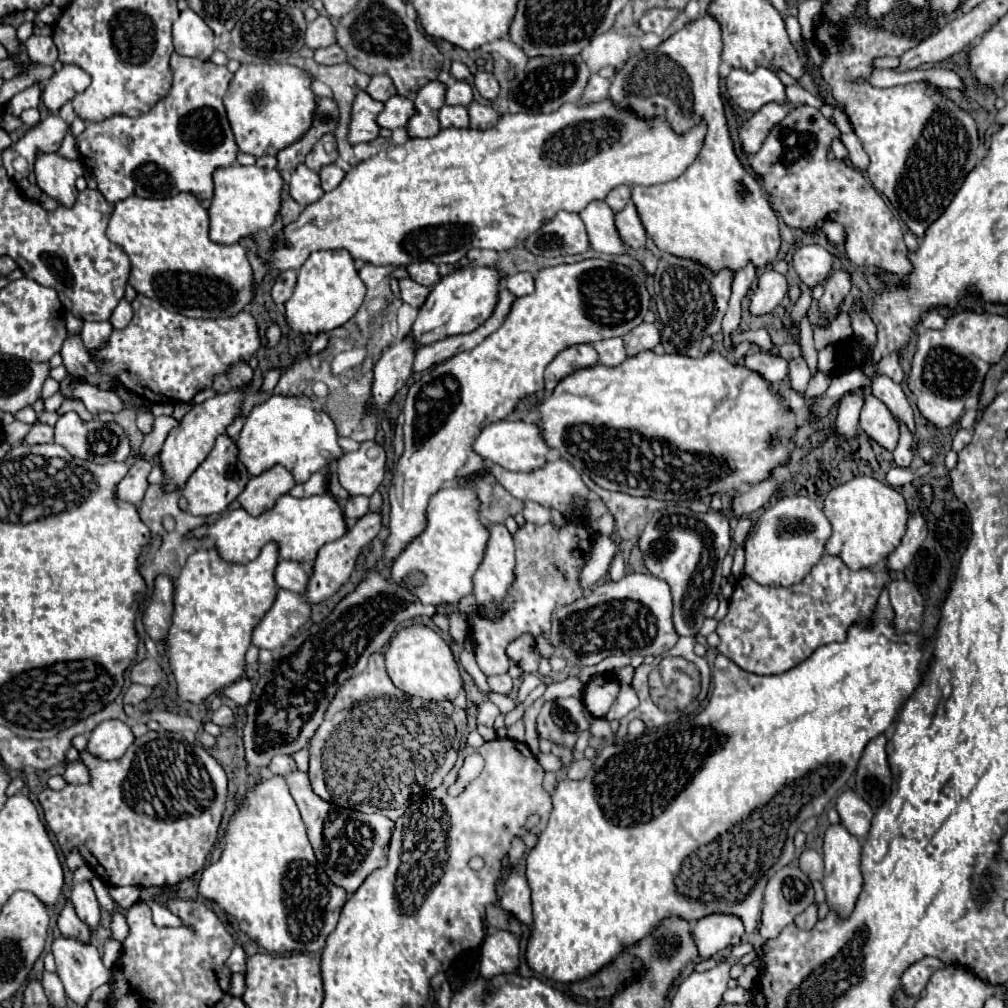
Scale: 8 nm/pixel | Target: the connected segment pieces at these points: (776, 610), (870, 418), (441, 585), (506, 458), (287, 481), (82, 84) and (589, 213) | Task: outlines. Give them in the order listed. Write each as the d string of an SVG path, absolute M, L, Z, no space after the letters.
M824 555L802 583L790 587L768 587L742 577L734 587L728 615L716 629L720 635L718 651L756 675L784 673L808 659L816 647L844 641L852 623L866 623L888 581L890 575L886 571L852 571L834 555Z
M874 395L864 397L862 413L860 413L860 427L884 449L894 451L898 443L898 421L892 417L888 407L876 399Z
M454 480L445 483L439 489L436 495L432 495L430 505L428 505L428 527L422 535L418 535L402 553L400 557L394 561L392 569L390 569L390 577L410 589L424 605L454 605L458 603L464 595L472 593L472 577L478 569L478 565L484 559L484 551L486 551L486 543L488 543L488 527L480 521L480 499L476 495L474 489L463 487L462 480Z
M496 421L482 429L478 439L474 441L474 451L484 457L486 463L498 463L510 471L534 471L536 467L544 467L546 455L550 447L542 439L542 431L538 423L524 421Z
M274 465L262 475L252 477L246 489L238 495L238 501L250 515L262 515L264 511L272 509L276 499L280 495L286 495L294 485L296 483L292 479L292 473L280 465Z
M58 65L54 77L48 81L42 101L50 111L58 111L74 95L82 93L90 85L90 75L76 65Z
M592 201L584 211L580 211L580 217L586 225L590 247L594 251L606 255L626 253L626 245L622 243L614 225L614 211L604 201Z

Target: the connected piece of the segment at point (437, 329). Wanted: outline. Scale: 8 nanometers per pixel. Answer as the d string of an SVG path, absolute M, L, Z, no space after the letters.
M462 267L442 277L440 283L430 291L426 303L418 309L418 319L410 335L420 343L428 345L450 335L470 333L478 329L494 311L500 295L500 271L496 267Z

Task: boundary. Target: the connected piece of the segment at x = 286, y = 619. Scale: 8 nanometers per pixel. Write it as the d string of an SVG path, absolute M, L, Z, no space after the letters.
M278 589L272 609L256 625L252 643L258 649L278 649L282 647L308 619L312 607L300 593Z

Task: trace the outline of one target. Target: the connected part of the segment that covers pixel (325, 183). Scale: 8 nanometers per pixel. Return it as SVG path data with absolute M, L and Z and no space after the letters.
M332 163L332 165L326 165L318 175L322 179L322 189L332 191L332 189L336 189L340 185L340 181L344 179L346 173L336 163Z

